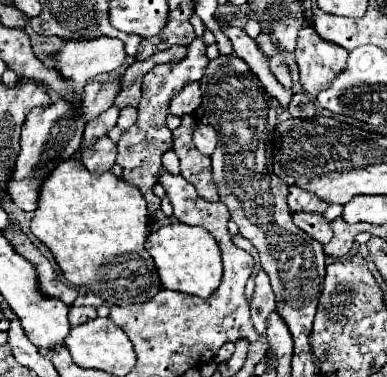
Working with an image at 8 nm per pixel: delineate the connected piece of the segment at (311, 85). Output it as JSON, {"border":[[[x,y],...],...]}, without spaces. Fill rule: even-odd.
{"border":[[[304,28],[298,34],[294,56],[300,68],[300,84],[306,94],[316,98],[316,94],[326,90],[336,74],[344,70],[348,52],[338,44],[322,40],[314,28]]]}

